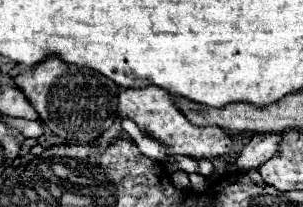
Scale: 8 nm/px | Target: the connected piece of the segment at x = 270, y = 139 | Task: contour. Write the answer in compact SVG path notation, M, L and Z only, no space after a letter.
M256 133L238 155L236 159L238 169L244 173L252 169L260 169L260 165L266 163L276 153L278 143L280 143L280 137L276 133Z

